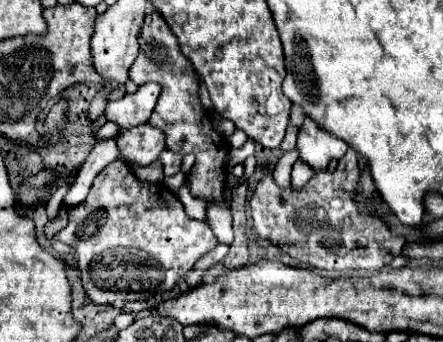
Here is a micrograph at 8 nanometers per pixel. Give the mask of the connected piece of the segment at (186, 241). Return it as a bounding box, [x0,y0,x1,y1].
[56,160,218,288]

